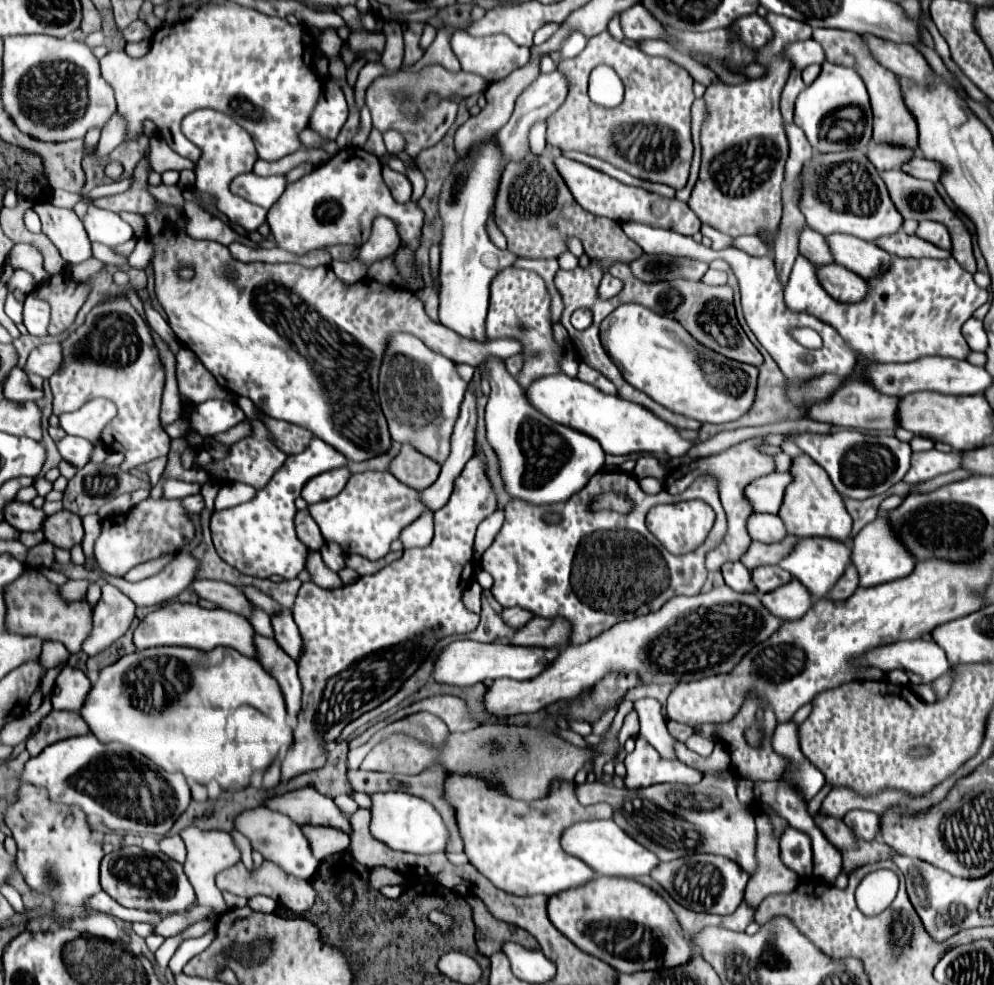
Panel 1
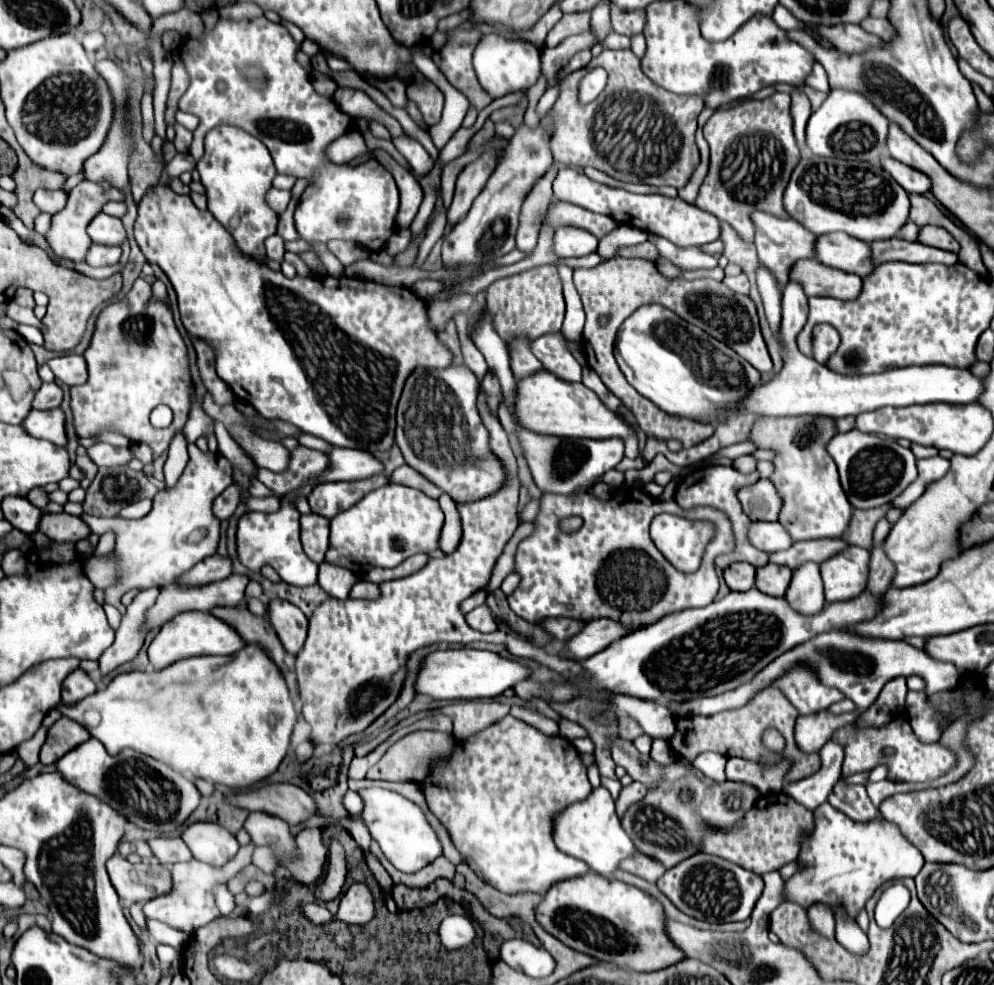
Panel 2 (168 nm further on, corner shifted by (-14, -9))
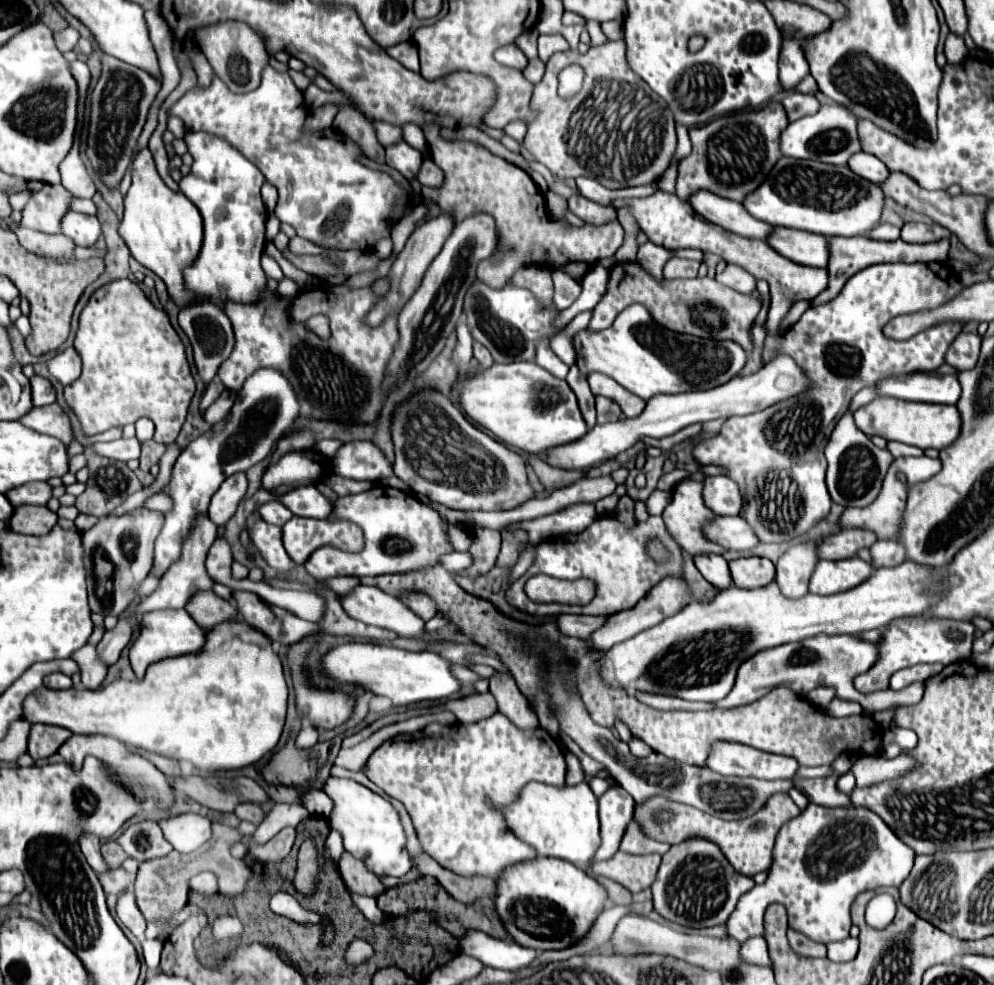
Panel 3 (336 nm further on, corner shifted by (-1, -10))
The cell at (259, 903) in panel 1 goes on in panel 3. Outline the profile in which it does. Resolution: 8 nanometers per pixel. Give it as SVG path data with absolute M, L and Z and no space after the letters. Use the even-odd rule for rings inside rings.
M240 803L236 809L234 809L234 813L244 821L252 821L252 823L260 823L262 821L262 817L264 817L264 811L260 809L260 805L256 805L256 803Z

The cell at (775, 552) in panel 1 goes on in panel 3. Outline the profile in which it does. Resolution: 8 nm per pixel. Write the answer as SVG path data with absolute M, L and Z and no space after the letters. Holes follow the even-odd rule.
M842 529L842 531L826 537L818 545L818 555L820 555L820 559L830 559L830 561L850 559L850 557L856 557L858 549L862 549L862 547L870 549L874 543L876 543L876 535L872 531Z

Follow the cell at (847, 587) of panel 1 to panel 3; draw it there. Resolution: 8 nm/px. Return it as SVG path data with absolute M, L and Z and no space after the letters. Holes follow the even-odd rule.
M876 541L870 553L874 567L896 567L906 561L906 549L898 541Z

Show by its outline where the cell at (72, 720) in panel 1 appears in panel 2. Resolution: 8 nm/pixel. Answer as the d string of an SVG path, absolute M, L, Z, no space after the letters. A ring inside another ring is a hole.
M61 716L47 732L47 742L41 748L41 762L43 764L53 764L57 762L61 756L65 756L69 750L77 748L79 744L87 742L91 738L91 734L77 724L75 720L67 720L65 716Z

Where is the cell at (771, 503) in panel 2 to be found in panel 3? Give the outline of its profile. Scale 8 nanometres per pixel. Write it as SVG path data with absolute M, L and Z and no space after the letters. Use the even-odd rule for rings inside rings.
M724 475L706 477L702 497L714 515L738 515L744 503L738 485Z

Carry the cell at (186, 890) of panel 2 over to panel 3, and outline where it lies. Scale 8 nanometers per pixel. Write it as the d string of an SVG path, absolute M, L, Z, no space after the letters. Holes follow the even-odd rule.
M202 871L198 873L196 877L190 879L190 889L202 893L202 895L212 895L218 891L218 885L216 885L216 875L212 871Z

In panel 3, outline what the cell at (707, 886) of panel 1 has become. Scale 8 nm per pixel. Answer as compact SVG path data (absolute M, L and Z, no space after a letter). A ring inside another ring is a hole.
M686 839L682 845L672 845L670 851L662 857L660 871L652 883L652 897L654 909L664 919L700 929L726 923L738 899L752 887L754 879L736 873L716 843L710 843L708 839Z

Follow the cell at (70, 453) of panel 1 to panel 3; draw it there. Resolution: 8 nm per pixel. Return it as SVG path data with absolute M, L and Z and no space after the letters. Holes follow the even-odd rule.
M118 439L110 443L96 443L94 445L96 453L108 457L108 459L118 459L118 461L130 461L140 457L140 443L138 439Z

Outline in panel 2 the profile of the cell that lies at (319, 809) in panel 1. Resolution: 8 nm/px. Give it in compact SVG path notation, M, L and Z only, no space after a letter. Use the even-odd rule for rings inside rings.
M269 784L249 794L231 796L229 802L247 808L249 812L261 810L283 818L289 826L299 826L311 816L319 814L317 802L299 786L293 784Z

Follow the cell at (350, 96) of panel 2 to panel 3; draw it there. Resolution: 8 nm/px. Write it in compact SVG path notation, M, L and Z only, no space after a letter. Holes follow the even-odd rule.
M396 143L388 147L386 153L386 165L400 171L408 181L416 179L418 175L418 167L422 165L422 153L418 153L416 149L412 149L408 143Z

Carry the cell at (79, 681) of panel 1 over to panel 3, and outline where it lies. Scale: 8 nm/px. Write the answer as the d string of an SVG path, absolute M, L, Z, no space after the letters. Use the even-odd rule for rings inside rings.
M50 673L50 675L46 675L44 685L50 687L50 689L70 689L72 687L72 679L66 677L64 673Z

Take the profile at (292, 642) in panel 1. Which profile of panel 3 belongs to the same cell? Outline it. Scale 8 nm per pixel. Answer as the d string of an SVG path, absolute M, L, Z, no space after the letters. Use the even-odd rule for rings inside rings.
M234 591L234 601L238 605L240 617L248 625L266 633L278 645L298 643L300 639L320 631L320 627L316 623L304 621L304 619L292 615L290 611L268 605L254 593Z

